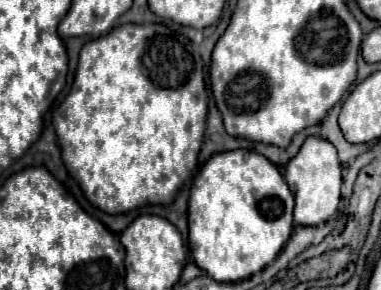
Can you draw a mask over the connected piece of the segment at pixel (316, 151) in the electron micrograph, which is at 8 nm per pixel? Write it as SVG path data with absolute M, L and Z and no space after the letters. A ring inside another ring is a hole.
M307 137L299 153L285 167L285 181L295 195L295 223L311 225L327 221L339 207L341 191L341 161L331 141L323 137Z

